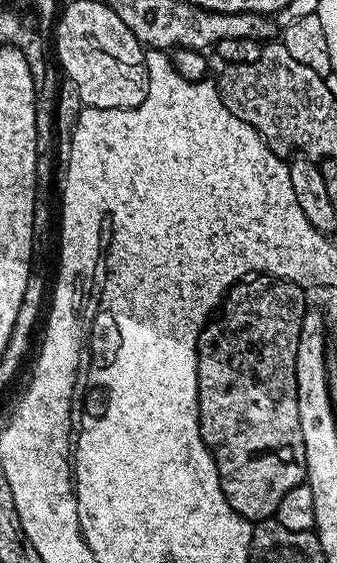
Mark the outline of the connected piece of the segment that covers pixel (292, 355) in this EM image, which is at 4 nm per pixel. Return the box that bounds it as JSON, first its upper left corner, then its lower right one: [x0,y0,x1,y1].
[196,275,310,523]

